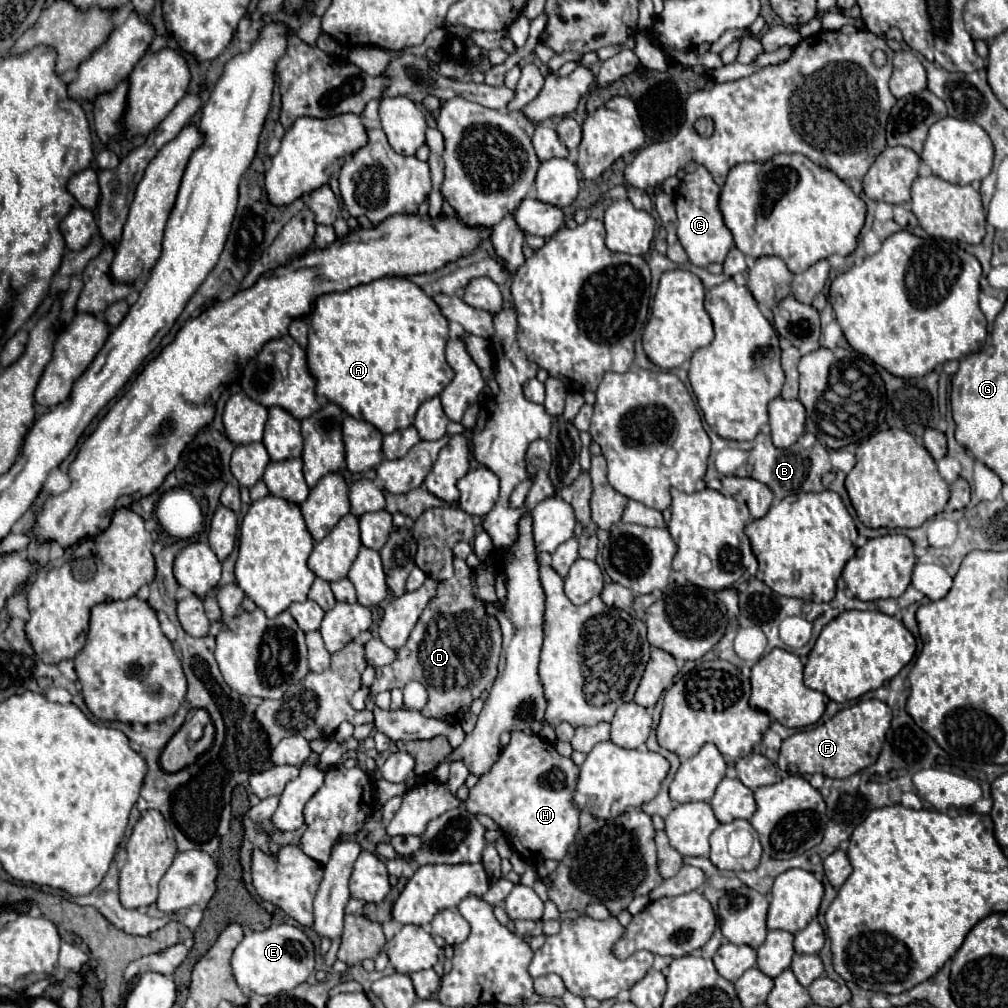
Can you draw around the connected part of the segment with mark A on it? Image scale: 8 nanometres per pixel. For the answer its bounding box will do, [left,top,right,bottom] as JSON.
[308,277,454,435]

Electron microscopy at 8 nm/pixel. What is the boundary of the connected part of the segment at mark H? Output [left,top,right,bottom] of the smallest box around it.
[464,731,580,863]

